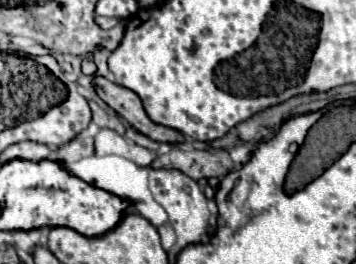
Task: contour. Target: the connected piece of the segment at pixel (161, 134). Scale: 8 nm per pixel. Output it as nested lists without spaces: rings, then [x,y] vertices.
[[[96,75],[92,79],[92,85],[94,85],[94,91],[98,93],[98,97],[106,105],[110,105],[120,117],[124,117],[134,129],[138,129],[146,137],[150,137],[154,141],[160,141],[160,143],[172,143],[172,145],[182,143],[180,133],[176,133],[174,129],[168,129],[164,125],[154,123],[146,115],[140,97],[134,91],[130,91],[126,87],[120,87],[120,85],[116,85],[116,83],[100,77],[100,75]]]

